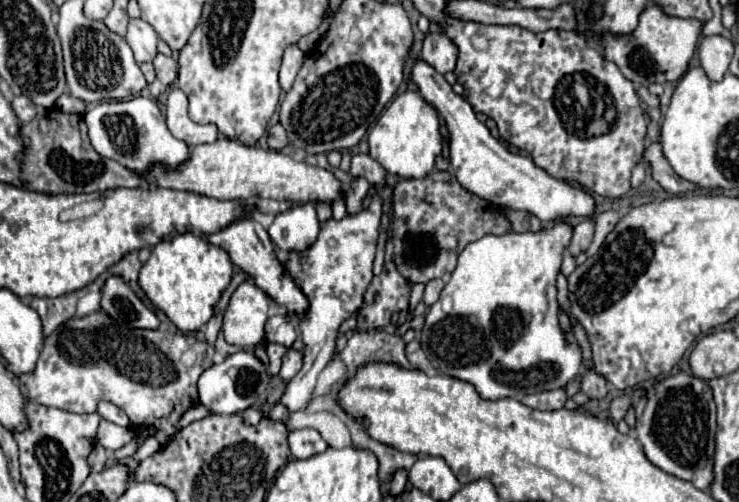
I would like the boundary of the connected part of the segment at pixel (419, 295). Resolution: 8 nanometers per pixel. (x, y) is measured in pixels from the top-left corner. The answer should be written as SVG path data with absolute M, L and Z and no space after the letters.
M418 283L413 286L409 299L409 310L407 312L408 321L412 320L415 308L422 301L424 289L425 289L425 284L422 283Z

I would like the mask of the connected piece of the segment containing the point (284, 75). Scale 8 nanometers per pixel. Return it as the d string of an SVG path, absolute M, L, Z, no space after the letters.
M287 46L285 54L283 54L283 64L281 64L281 88L285 92L289 92L289 88L293 88L293 80L297 78L297 72L301 70L301 64L305 62L305 52L299 46Z

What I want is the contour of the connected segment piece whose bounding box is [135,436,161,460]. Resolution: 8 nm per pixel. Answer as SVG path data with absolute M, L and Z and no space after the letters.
M149 436L149 438L147 438L147 440L137 448L135 458L137 458L137 460L145 460L145 458L147 458L147 456L151 456L153 452L157 452L159 448L161 448L161 444L159 444L153 436Z

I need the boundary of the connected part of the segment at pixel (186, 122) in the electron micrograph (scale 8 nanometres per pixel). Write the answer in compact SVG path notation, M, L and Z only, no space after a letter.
M173 88L169 92L167 98L167 126L171 130L171 134L183 142L187 142L189 146L197 146L197 144L211 144L217 140L219 132L213 124L201 126L197 122L193 122L187 114L187 96L179 90Z

